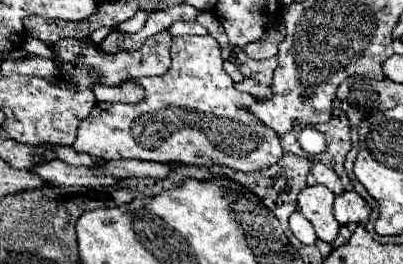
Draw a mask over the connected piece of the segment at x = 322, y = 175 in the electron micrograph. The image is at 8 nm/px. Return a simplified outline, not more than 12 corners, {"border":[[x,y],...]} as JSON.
{"border":[[312,163],[308,185],[324,185],[334,195],[344,187],[334,169]]}

